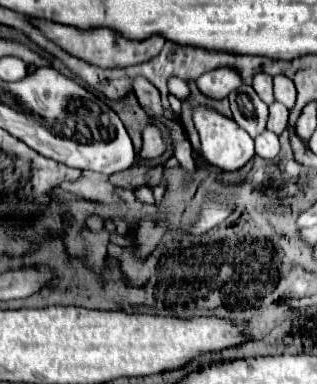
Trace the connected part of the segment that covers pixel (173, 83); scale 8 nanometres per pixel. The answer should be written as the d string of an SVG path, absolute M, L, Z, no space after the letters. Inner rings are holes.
M171 76L171 78L169 78L167 86L169 86L169 92L171 92L171 94L175 94L179 100L183 100L183 98L189 94L189 88L187 88L187 84L185 84L183 80L175 78L175 76Z

